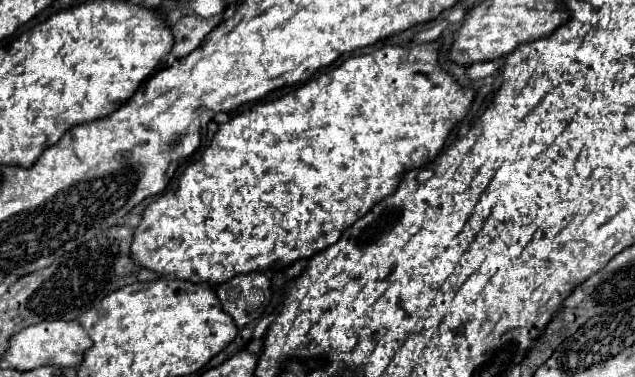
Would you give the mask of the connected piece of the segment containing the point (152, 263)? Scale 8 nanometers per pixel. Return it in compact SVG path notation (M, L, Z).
M425 43L425 45L385 45L369 55L359 55L343 61L339 67L319 75L317 79L311 79L303 87L267 103L257 103L239 115L235 115L231 121L219 125L219 131L215 133L211 145L203 151L201 159L191 163L183 175L177 179L173 187L169 187L157 201L149 203L143 211L143 217L133 231L133 243L131 243L131 257L137 265L147 267L149 271L171 275L173 279L185 279L191 283L207 283L211 287L217 287L229 279L233 279L239 273L249 271L275 271L285 269L295 261L309 259L315 253L327 249L329 245L337 243L345 229L349 229L355 221L359 221L361 215L365 215L373 205L389 197L397 191L397 185L401 183L403 175L411 169L425 167L429 161L433 161L439 151L445 145L447 135L451 133L453 125L459 123L471 103L473 103L473 91L467 87L459 87L453 77L449 77L437 63L437 49L439 43Z

